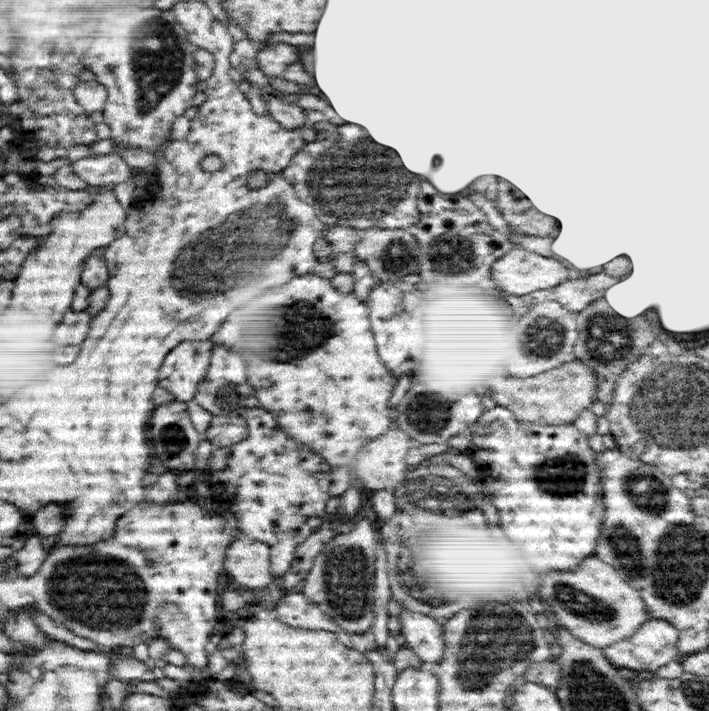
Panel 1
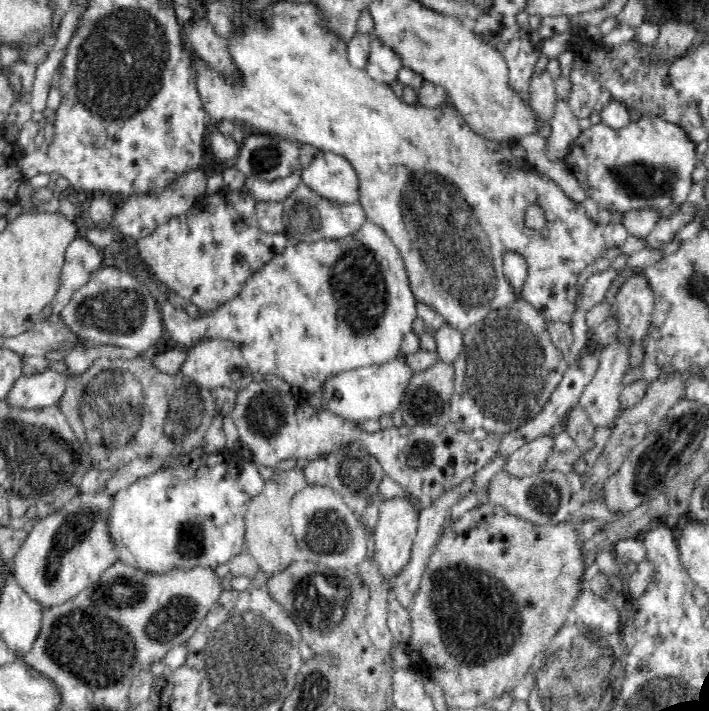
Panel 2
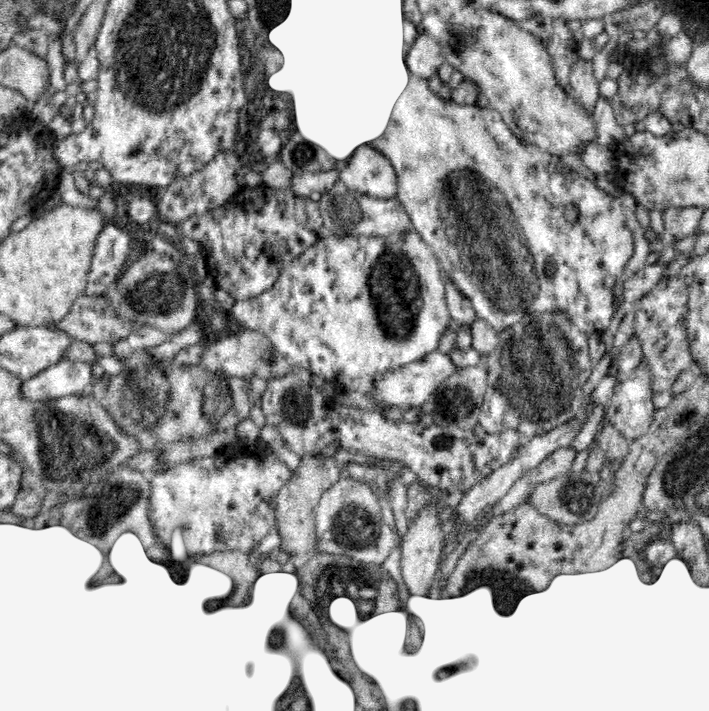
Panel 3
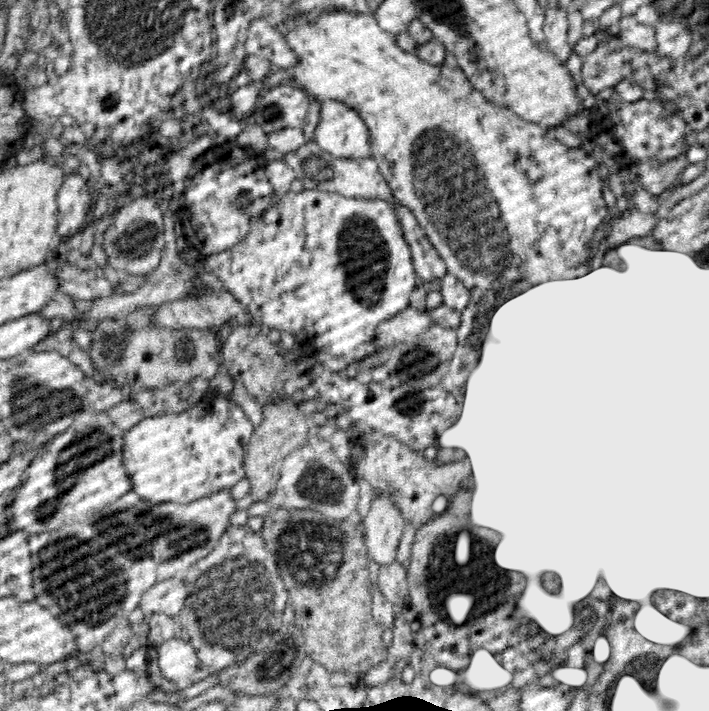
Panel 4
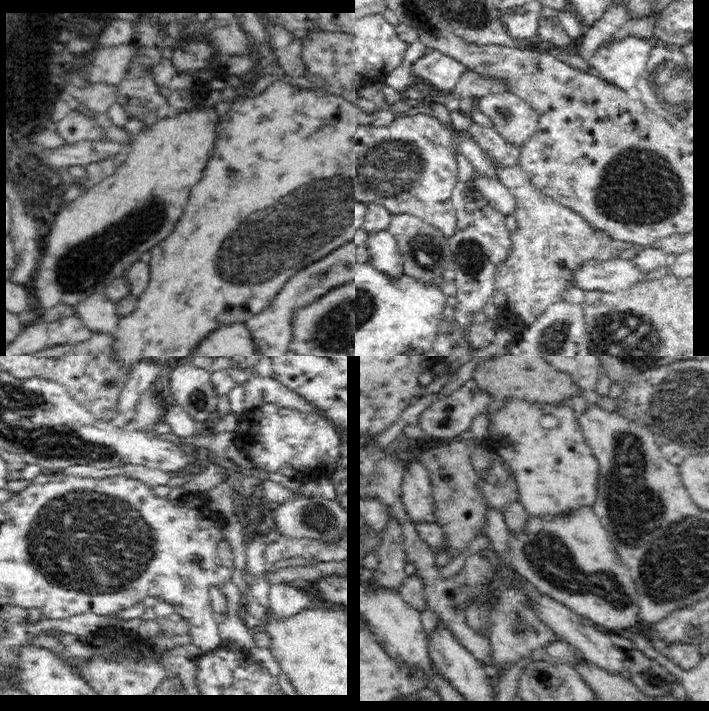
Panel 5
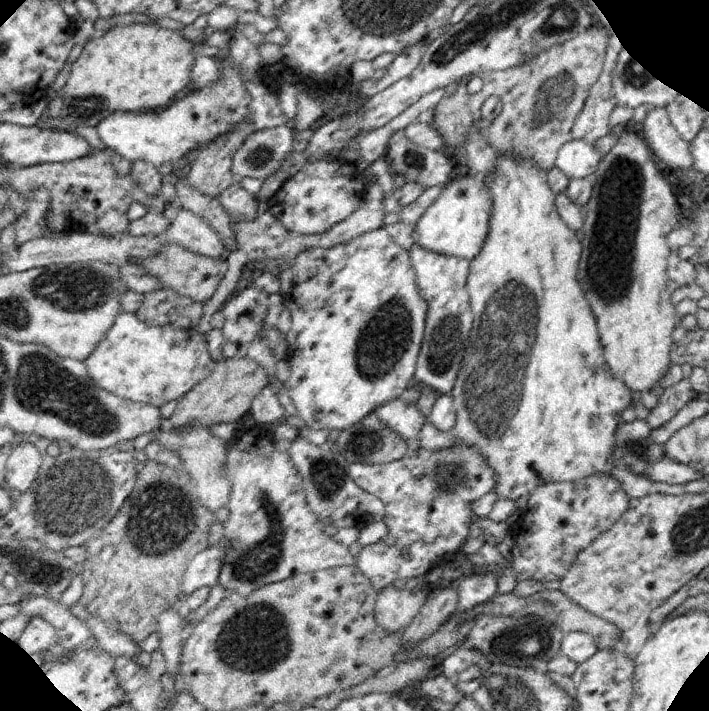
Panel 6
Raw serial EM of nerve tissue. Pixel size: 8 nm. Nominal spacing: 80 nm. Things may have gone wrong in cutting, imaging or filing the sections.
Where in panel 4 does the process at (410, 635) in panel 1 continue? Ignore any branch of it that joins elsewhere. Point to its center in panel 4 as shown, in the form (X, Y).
(17, 337)

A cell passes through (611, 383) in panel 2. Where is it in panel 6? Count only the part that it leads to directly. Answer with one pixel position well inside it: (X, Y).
(477, 588)

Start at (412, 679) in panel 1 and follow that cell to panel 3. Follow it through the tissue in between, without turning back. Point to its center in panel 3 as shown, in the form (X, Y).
(28, 350)

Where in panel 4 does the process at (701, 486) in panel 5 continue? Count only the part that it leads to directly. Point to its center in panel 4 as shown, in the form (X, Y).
(169, 598)

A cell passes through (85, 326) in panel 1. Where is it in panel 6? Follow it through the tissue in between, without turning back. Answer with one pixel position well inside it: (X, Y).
(576, 160)

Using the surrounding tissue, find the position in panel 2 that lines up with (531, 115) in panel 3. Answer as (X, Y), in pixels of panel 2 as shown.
(490, 116)

